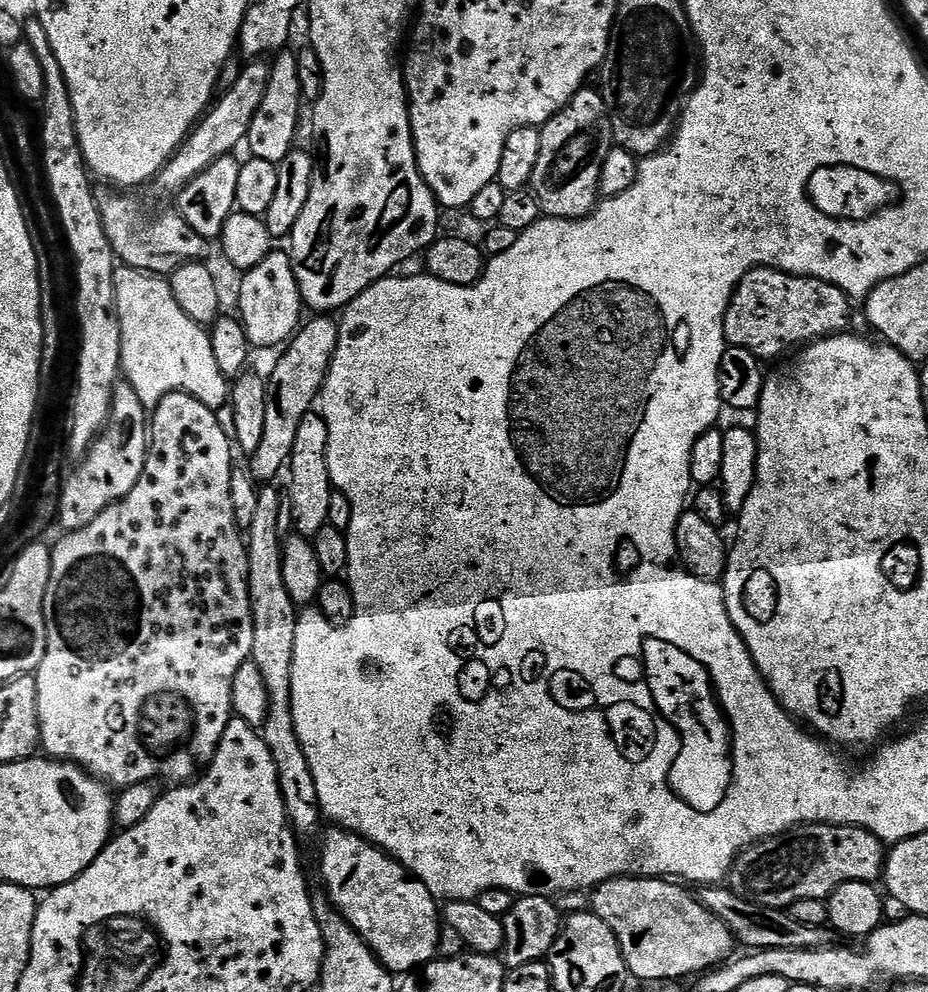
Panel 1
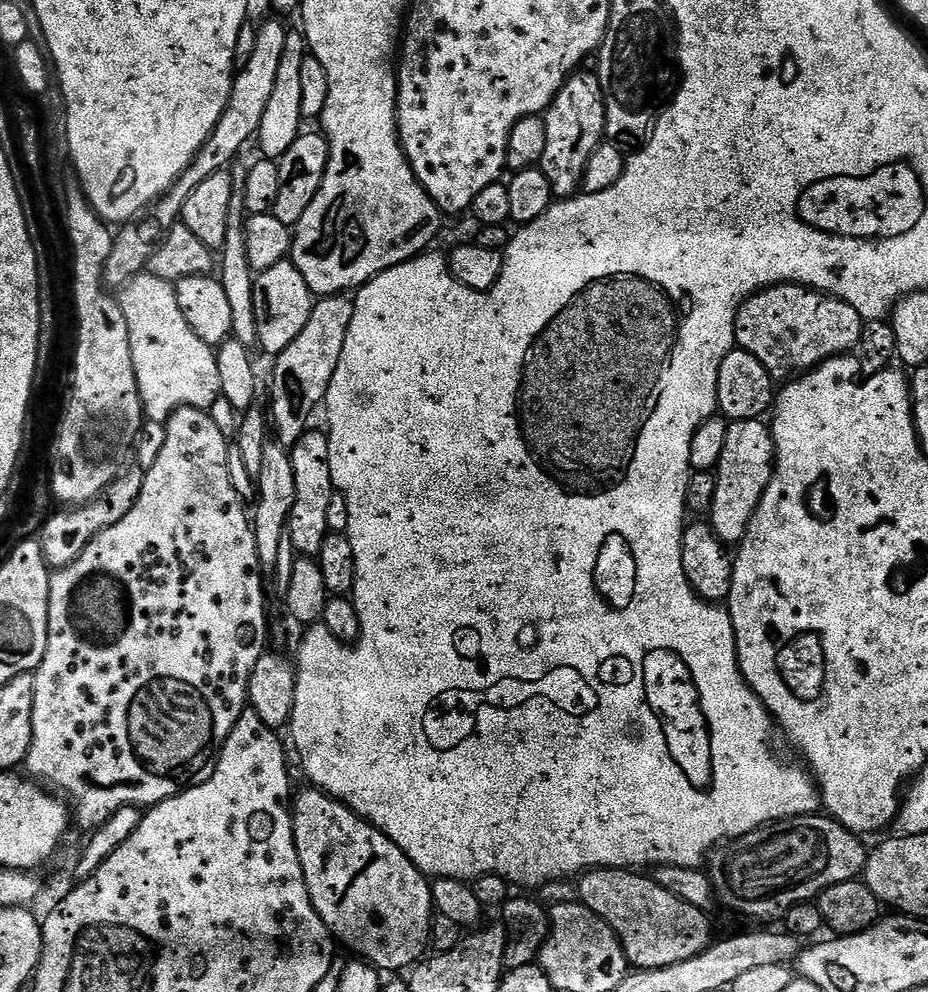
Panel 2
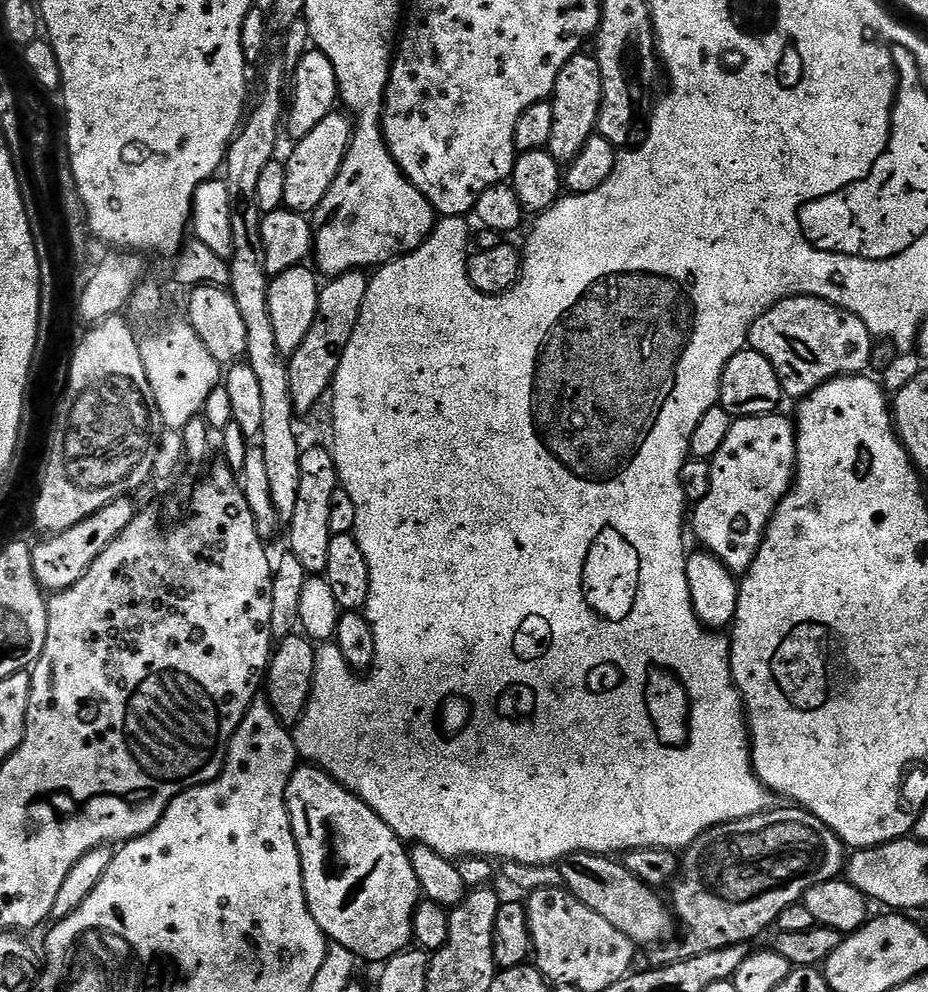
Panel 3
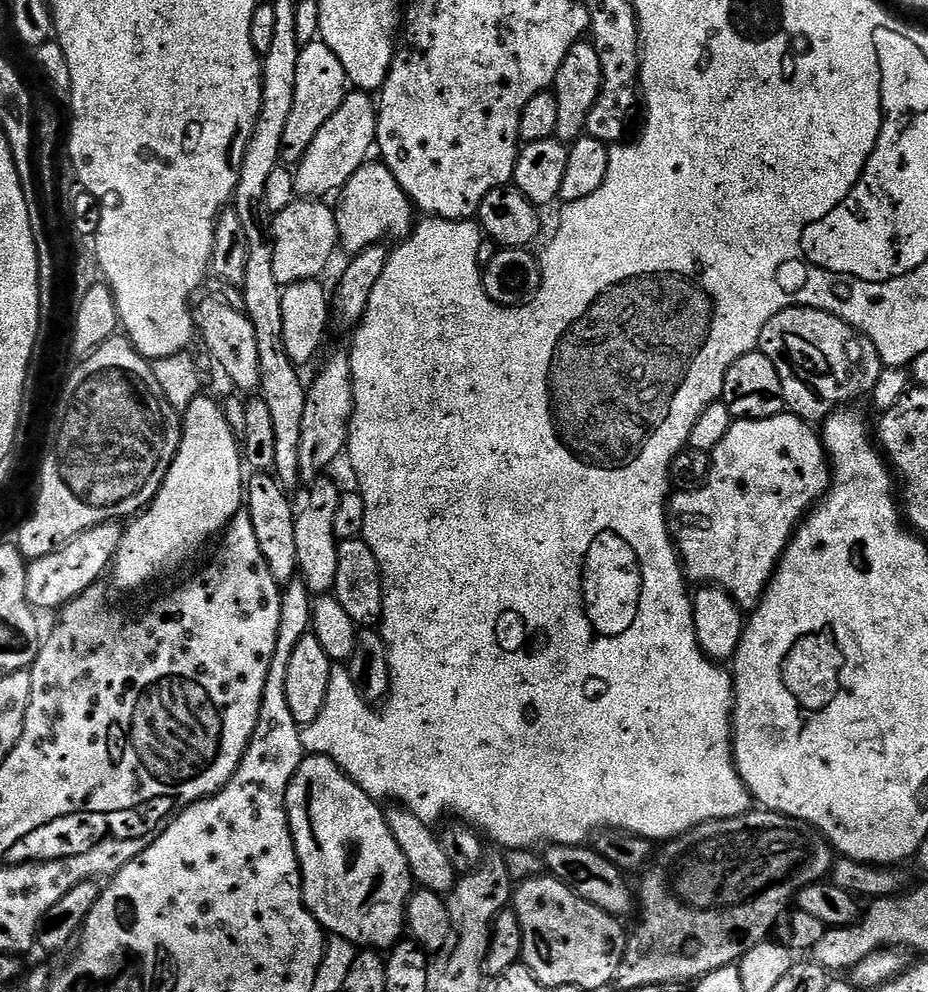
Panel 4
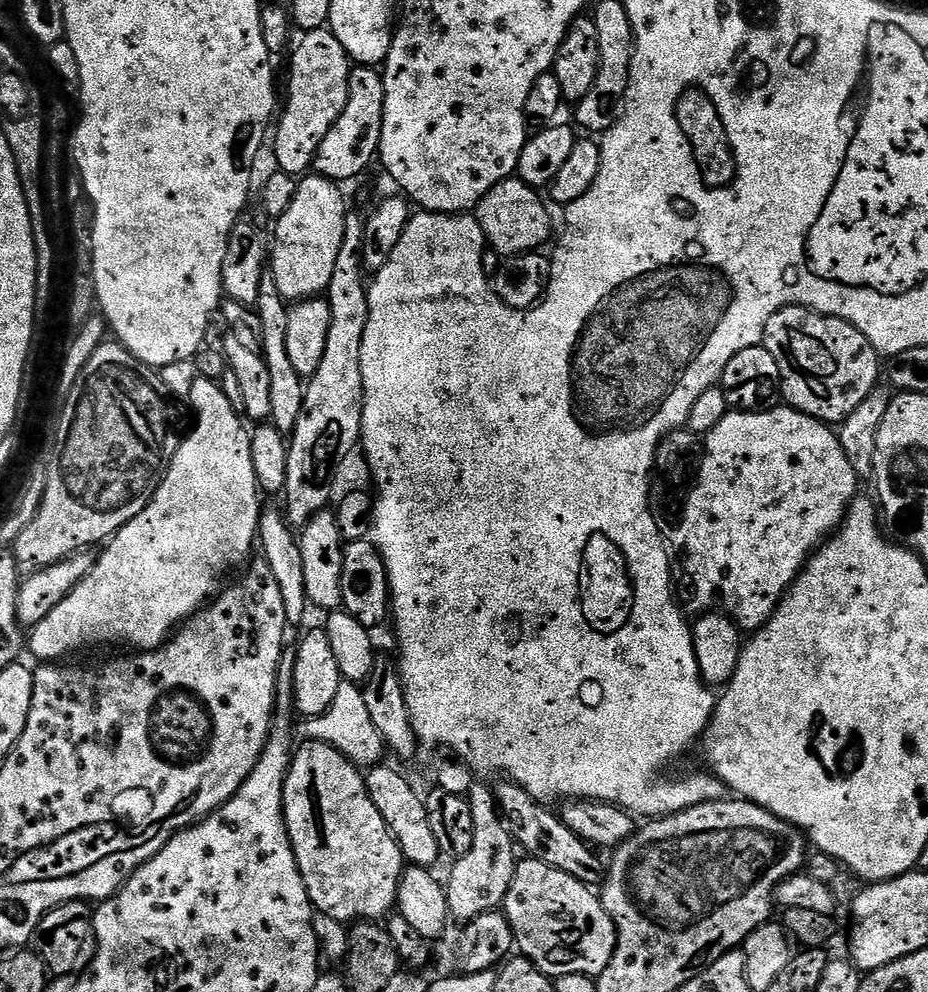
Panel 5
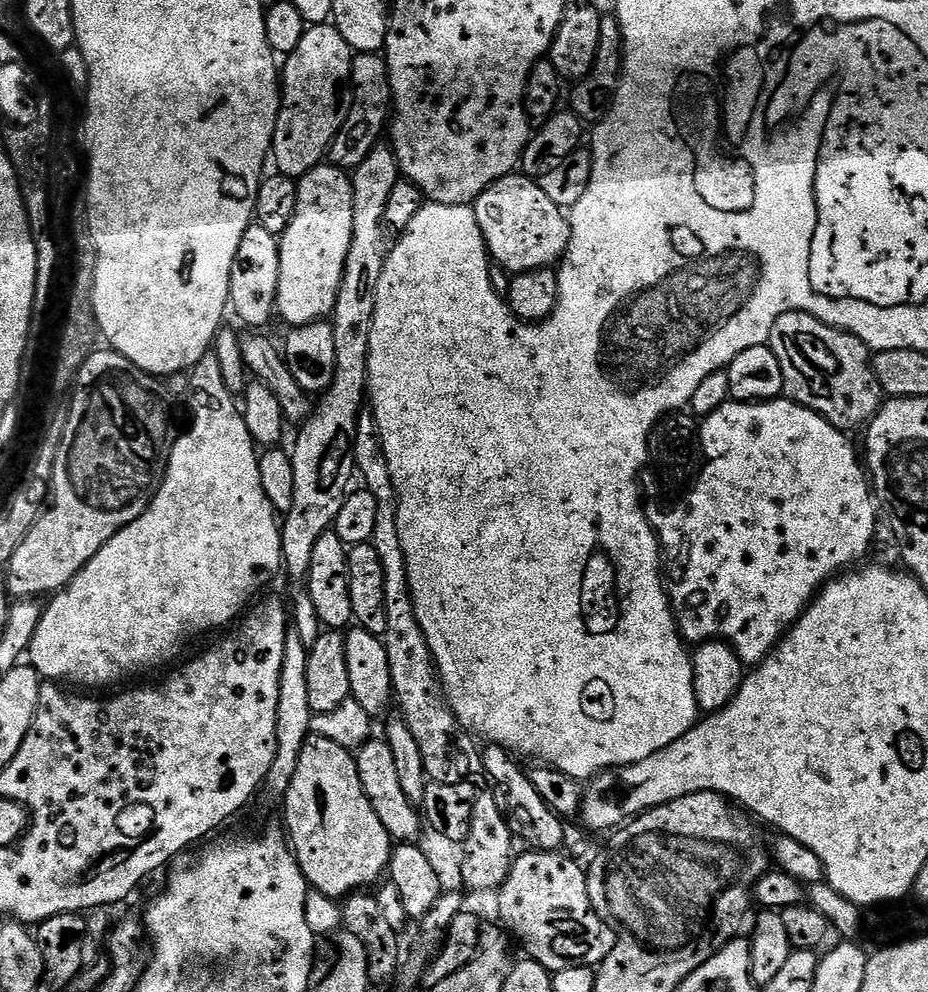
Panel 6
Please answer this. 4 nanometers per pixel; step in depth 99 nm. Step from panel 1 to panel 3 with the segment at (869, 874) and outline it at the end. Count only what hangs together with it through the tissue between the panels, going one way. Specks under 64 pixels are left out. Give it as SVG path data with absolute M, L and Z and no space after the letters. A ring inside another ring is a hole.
M784 806L788 808L773 807L771 810L759 812L757 816L750 818L742 818L736 820L733 824L719 824L710 830L706 830L693 844L686 850L686 855L680 861L680 874L676 877L671 885L672 900L670 899L670 908L674 913L675 919L680 920L688 929L684 932L684 937L680 941L665 943L663 946L657 947L656 961L657 965L674 964L677 960L685 960L691 956L697 956L703 952L710 950L722 950L726 946L734 946L735 944L748 944L752 942L759 932L764 932L769 927L775 925L776 920L782 914L782 910L786 910L792 904L799 904L803 901L804 896L816 884L821 884L827 880L835 880L845 871L846 868L846 845L844 841L838 839L834 834L834 830L830 830L830 826L826 826L821 822L813 812L806 812L799 806Z

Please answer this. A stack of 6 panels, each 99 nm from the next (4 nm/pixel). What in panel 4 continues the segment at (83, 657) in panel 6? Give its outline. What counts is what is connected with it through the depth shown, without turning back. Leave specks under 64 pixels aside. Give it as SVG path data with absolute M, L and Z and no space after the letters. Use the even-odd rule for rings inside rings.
M201 394L183 416L180 448L168 468L166 478L160 483L158 494L151 504L125 527L124 537L112 560L110 580L112 576L113 582L120 588L140 588L147 580L156 580L163 572L178 567L187 556L194 555L215 532L216 535L223 533L229 520L241 511L245 503L246 468L242 463L242 448L224 417L223 407L219 403L215 404L207 394Z

